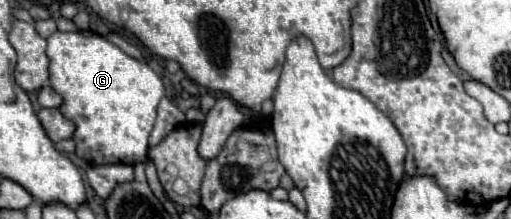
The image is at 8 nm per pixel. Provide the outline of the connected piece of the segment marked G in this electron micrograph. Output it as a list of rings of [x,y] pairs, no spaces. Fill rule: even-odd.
[[[56,30],[48,38],[50,58],[50,84],[64,98],[60,106],[62,114],[76,124],[74,142],[76,154],[90,164],[138,164],[148,156],[148,136],[156,120],[156,108],[164,96],[164,84],[160,76],[144,62],[122,52],[116,44],[102,38],[100,34],[82,32],[60,32]]]

